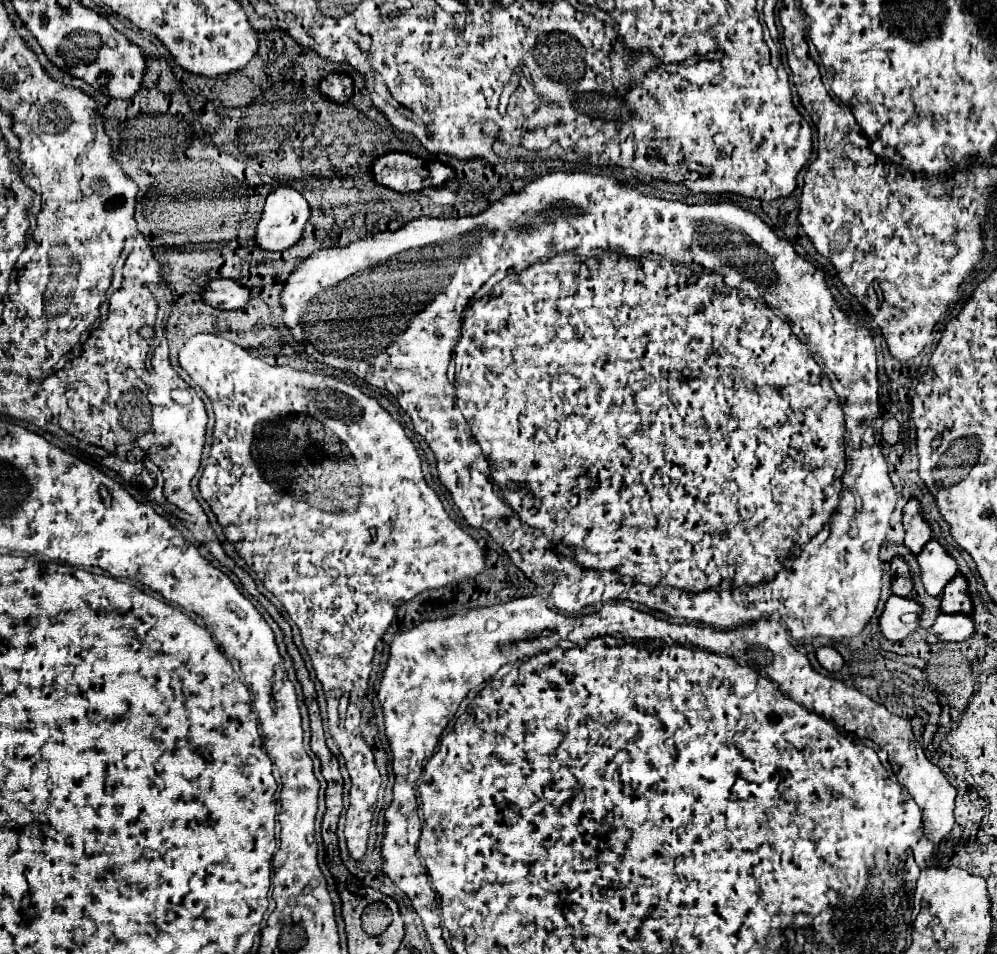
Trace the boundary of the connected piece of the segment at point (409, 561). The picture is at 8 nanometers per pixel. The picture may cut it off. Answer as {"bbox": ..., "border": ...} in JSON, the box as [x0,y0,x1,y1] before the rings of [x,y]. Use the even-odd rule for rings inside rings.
{"bbox":[180,334,484,860],"border":[[[216,334],[192,336],[180,350],[180,366],[204,390],[216,414],[208,466],[198,484],[200,496],[210,504],[228,542],[244,558],[246,566],[258,574],[264,588],[282,602],[302,632],[316,678],[324,688],[328,730],[352,778],[344,834],[350,856],[360,860],[366,854],[382,778],[374,764],[372,748],[360,736],[358,718],[346,718],[340,724],[340,698],[346,696],[350,700],[348,710],[362,708],[376,642],[392,624],[398,602],[406,602],[428,588],[442,588],[464,578],[474,578],[484,570],[482,548],[450,520],[438,494],[426,484],[420,456],[412,440],[404,434],[402,424],[356,386],[328,376],[298,372],[290,366],[268,366],[248,350]],[[280,496],[304,498],[308,508],[304,504],[276,504]],[[370,528],[376,530],[376,538],[370,538]]]}

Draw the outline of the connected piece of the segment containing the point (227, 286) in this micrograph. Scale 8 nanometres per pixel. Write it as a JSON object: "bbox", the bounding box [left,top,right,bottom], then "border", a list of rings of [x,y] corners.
{"bbox":[200,278,252,310],"border":[[[224,278],[210,280],[202,288],[200,296],[208,306],[214,306],[220,310],[238,310],[252,298],[248,288],[244,288],[242,284],[236,284],[234,280],[224,280]]]}

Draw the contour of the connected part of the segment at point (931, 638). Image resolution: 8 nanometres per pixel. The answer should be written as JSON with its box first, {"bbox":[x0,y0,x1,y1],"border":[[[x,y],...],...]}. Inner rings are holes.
{"bbox":[926,614,974,644],"border":[[[940,614],[926,634],[928,644],[936,642],[962,642],[974,634],[972,616],[966,614]]]}

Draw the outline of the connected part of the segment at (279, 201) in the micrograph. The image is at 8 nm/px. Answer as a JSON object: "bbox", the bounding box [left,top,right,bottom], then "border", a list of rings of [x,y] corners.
{"bbox":[254,186,310,252],"border":[[[278,186],[266,198],[262,218],[260,218],[256,232],[254,232],[256,246],[264,248],[268,252],[284,252],[286,248],[294,246],[300,240],[300,236],[304,232],[304,224],[308,222],[308,218],[310,218],[310,206],[308,206],[306,198],[290,186]]]}

